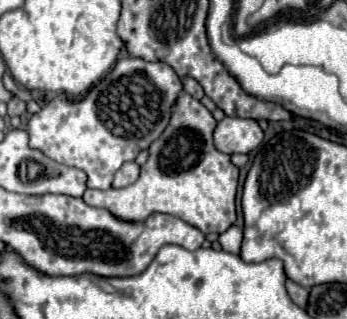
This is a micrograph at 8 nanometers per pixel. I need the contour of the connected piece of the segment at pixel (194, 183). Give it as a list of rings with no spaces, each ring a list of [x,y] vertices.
[[[179,94],[171,106],[171,120],[163,134],[151,142],[149,158],[141,166],[141,174],[135,184],[127,188],[87,190],[83,200],[89,206],[105,208],[121,220],[145,220],[153,212],[177,216],[203,234],[223,234],[237,220],[235,194],[239,168],[231,162],[231,156],[221,154],[213,144],[213,130],[217,120],[211,112],[193,96]]]

